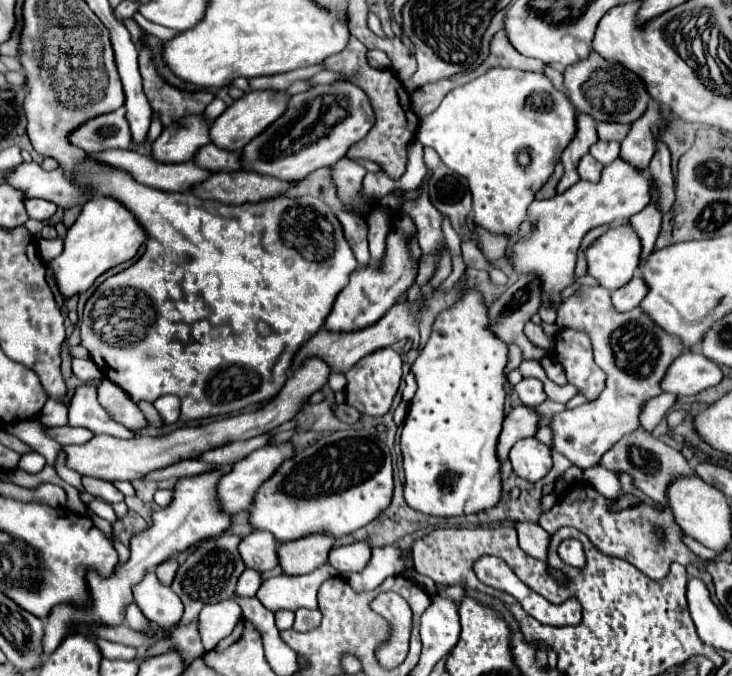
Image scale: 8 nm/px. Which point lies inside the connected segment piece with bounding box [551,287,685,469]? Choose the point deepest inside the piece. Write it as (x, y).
(635, 354)

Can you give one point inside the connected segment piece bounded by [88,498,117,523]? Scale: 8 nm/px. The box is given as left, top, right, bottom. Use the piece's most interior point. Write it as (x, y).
(97, 506)

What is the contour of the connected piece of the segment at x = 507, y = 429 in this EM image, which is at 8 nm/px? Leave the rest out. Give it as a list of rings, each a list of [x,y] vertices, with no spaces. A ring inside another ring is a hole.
[[[515,407],[503,421],[499,435],[499,459],[505,461],[509,449],[523,437],[535,437],[539,425],[539,413],[533,407]]]

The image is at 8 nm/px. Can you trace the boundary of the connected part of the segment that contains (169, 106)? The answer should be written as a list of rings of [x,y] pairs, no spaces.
[[[143,43],[139,51],[139,67],[143,77],[143,93],[147,95],[153,111],[161,113],[163,125],[171,125],[191,113],[203,113],[205,107],[213,101],[213,93],[209,91],[181,91],[169,85],[159,73],[155,63],[151,61],[153,53],[147,43]]]

